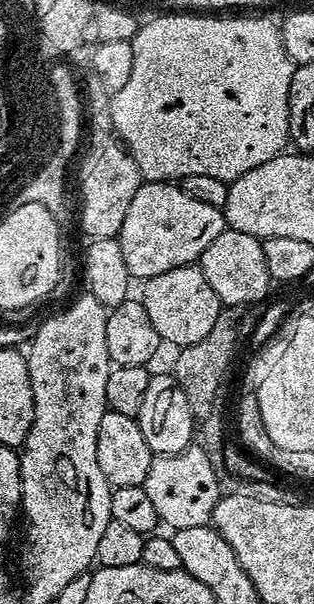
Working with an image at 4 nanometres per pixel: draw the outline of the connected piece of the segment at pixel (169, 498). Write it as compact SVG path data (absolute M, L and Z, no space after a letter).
M192 443L180 453L153 456L143 486L161 522L175 531L182 527L202 527L211 522L214 507L222 496L219 481L206 449Z

